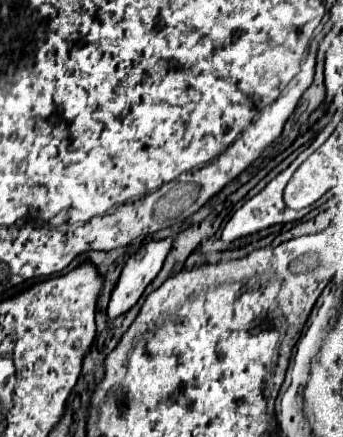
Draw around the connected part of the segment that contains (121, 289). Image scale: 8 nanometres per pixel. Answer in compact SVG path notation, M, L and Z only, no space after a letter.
M172 239L152 241L126 261L120 279L110 295L110 303L106 309L108 321L114 321L116 317L124 315L128 309L132 309L138 303L144 289L154 281L154 277L162 269L162 263L170 247L172 247Z

